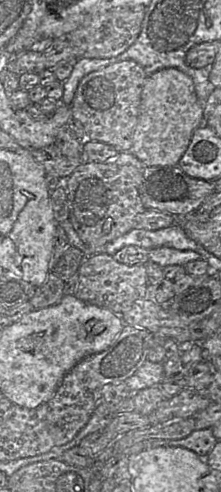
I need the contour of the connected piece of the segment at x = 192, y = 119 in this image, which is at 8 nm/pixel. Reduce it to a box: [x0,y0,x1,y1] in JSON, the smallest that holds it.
[130,68,203,167]

